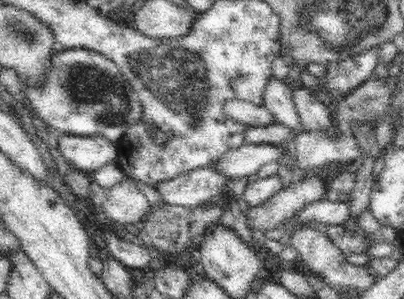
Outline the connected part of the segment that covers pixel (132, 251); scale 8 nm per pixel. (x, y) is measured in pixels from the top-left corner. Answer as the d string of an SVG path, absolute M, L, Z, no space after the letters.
M114 231L108 234L107 237L105 240L106 250L129 270L143 269L150 263L151 257L148 247L134 245L132 242L120 238Z

